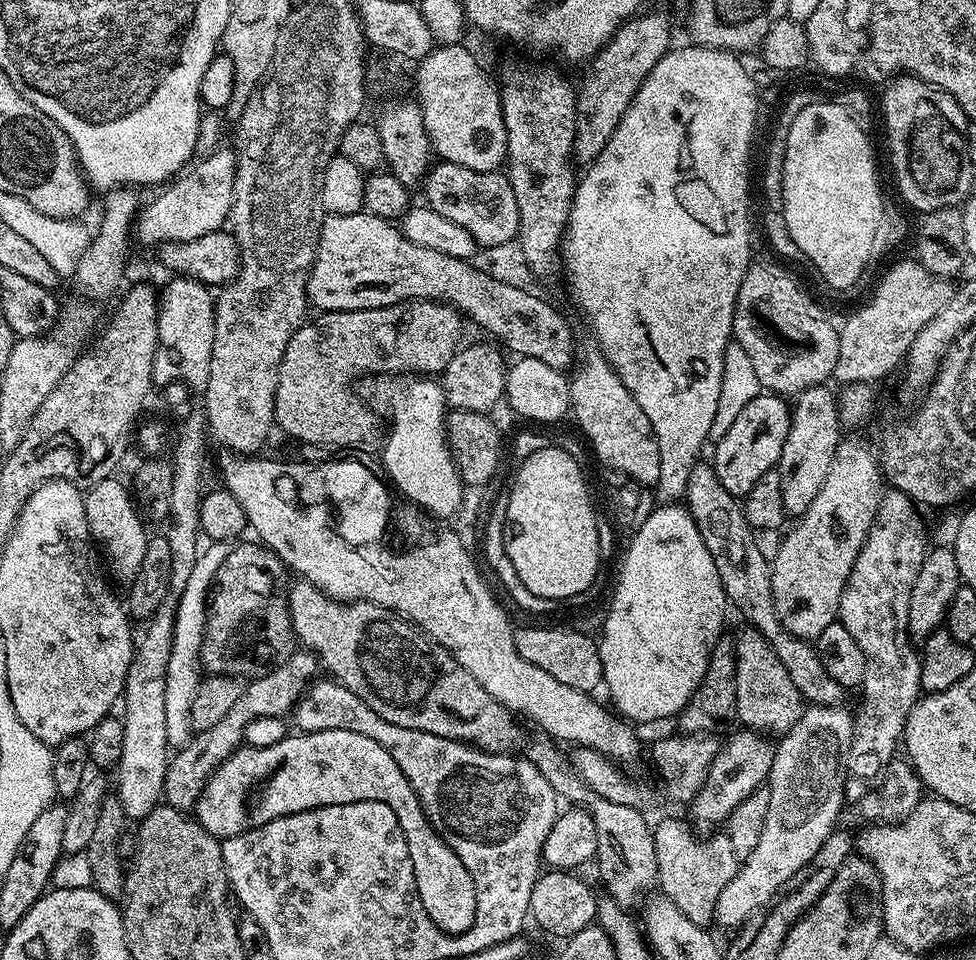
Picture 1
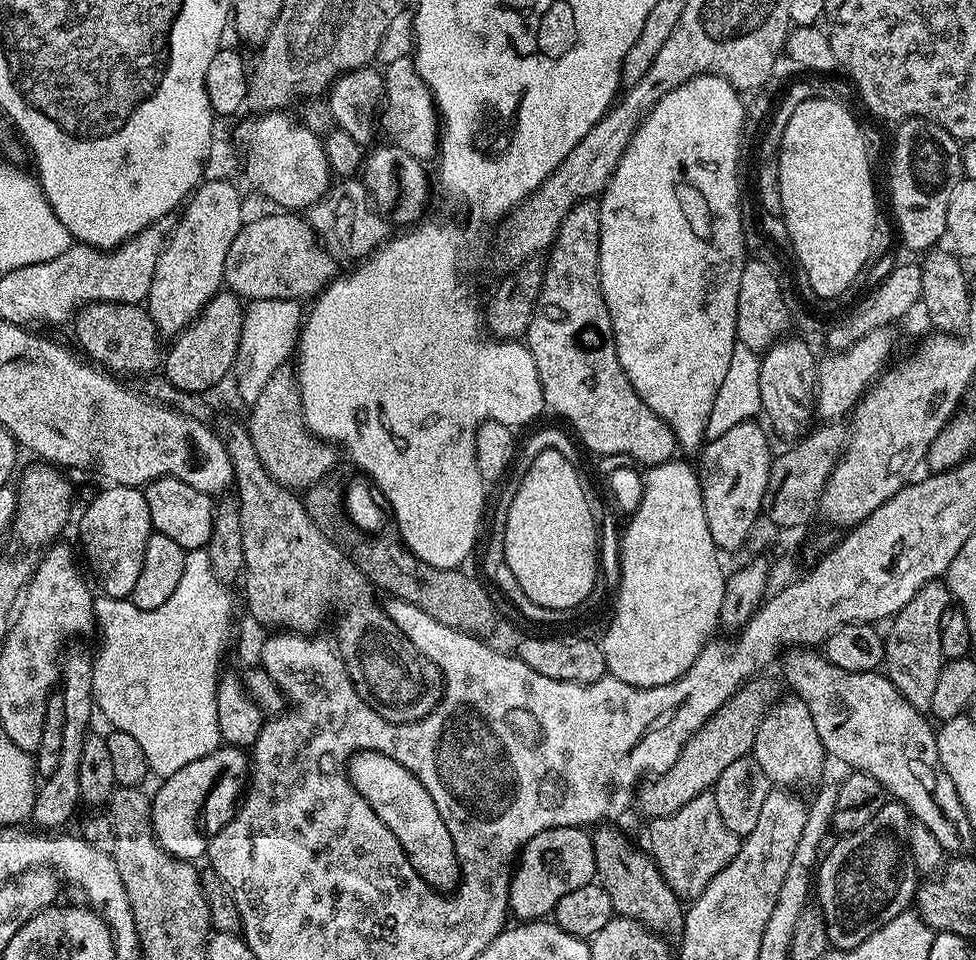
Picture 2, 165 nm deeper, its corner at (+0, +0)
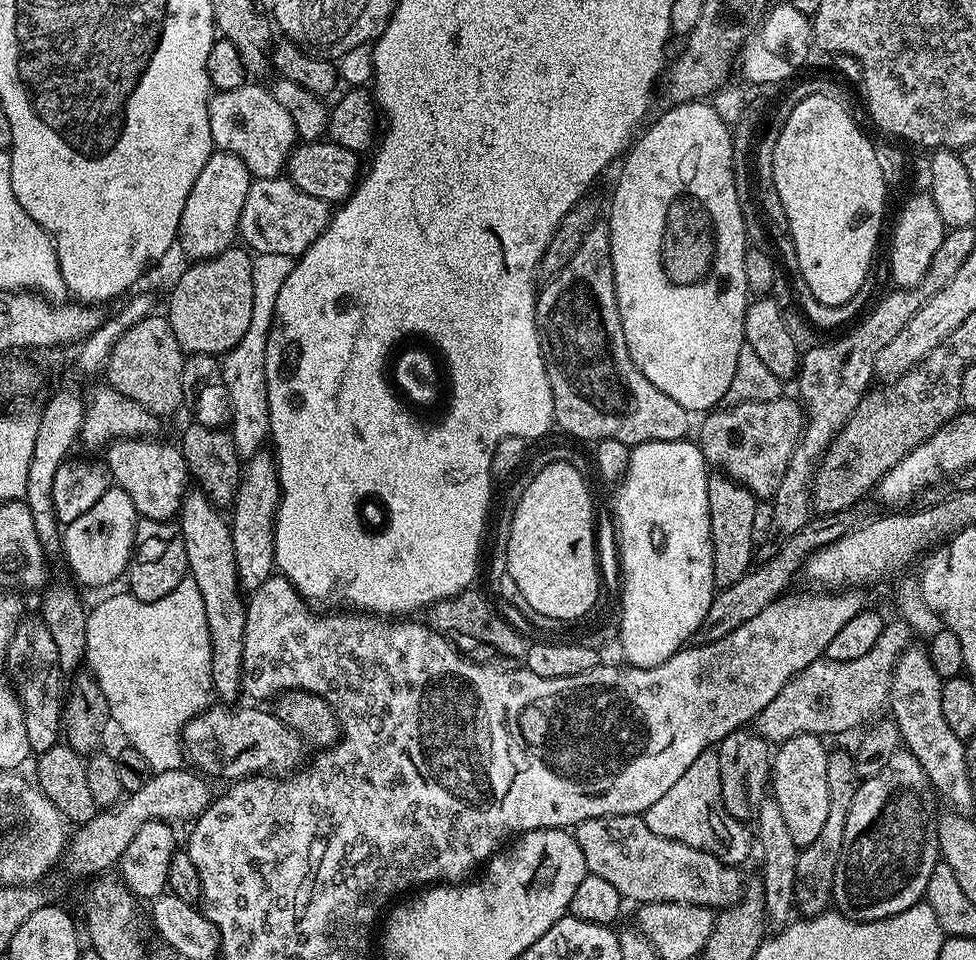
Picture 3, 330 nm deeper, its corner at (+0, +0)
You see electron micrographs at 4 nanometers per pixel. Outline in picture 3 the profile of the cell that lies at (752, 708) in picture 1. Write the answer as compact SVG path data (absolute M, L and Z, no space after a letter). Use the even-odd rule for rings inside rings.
M795 736L775 749L770 760L770 796L778 802L782 819L797 849L810 846L830 814L830 786L826 782L826 766L830 755L825 741L819 736Z

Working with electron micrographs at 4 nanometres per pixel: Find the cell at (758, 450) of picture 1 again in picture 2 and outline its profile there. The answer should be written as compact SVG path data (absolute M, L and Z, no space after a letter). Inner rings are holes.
M756 420L738 422L738 426L726 430L722 438L707 441L699 453L698 475L706 526L710 526L712 540L721 553L741 551L750 534L750 526L762 515L774 451L768 445L769 433L761 424Z

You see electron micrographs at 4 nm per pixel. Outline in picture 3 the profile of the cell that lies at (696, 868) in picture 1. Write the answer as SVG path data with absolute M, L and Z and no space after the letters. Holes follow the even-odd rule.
M719 751L698 754L690 770L686 770L686 774L682 774L682 778L678 778L678 782L674 782L674 786L670 786L670 790L666 790L666 794L662 794L662 798L658 798L658 802L654 802L654 806L647 808L642 815L654 834L694 846L706 854L714 854L714 858L723 864L740 866L751 852L753 855L754 836L749 825L729 814L722 802Z

